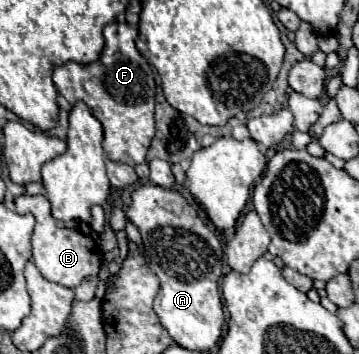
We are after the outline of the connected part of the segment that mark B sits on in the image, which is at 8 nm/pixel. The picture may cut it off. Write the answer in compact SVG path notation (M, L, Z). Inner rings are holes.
M30 194L18 196L16 212L18 214L30 212L36 218L34 234L30 240L32 242L32 260L44 278L48 278L56 284L68 286L68 288L76 288L86 276L96 276L100 272L104 260L102 260L102 250L96 244L96 240L74 228L58 228L56 220L50 214L50 202L46 200L46 196L30 196Z

